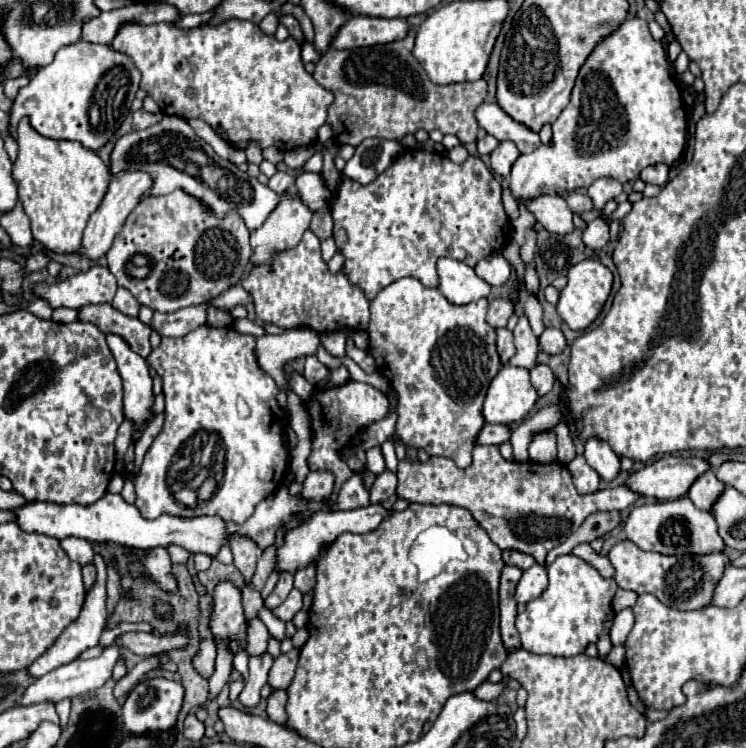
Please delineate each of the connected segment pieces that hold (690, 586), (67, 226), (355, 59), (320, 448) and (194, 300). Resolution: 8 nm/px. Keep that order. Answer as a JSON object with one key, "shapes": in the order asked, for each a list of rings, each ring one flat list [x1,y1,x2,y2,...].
{"shapes":[[[623,540,609,550,609,560,615,566,615,582,619,588,633,590,637,594,653,594,659,602,675,610,699,610,713,602,715,586,727,570,729,556,725,552,711,554,683,554,665,556,659,552,645,552,631,540]],[[21,118,17,124,17,142,19,142,19,154,17,160,13,164,13,180,19,188,19,200,25,206,25,214,31,220,31,230,33,230,33,238,39,240,47,250,55,252,55,254,75,254,79,252,81,246,81,236,83,230,87,226,89,216,97,210,97,206,101,204,111,174,107,164,97,156,97,152,85,148,83,144,75,144,69,140,53,140,53,138,45,138,41,136,31,124,29,118]],[[415,28,401,40,377,44,355,50,327,50,315,66,313,78,327,90,335,92,335,102,329,106,327,122,335,130,339,144,357,146,365,138,379,136,387,140,401,140,405,134,415,134,419,128,431,132,441,130,453,134,461,144,477,140,475,110,485,102,487,82,457,82,437,86,429,80,423,66,413,58]],[[349,380,333,388,315,388,311,398,305,402,305,406,311,420,311,454,307,458,307,464,309,464,309,470,331,472,335,476,335,486,327,500,327,510,333,510,341,486,355,474,343,460,343,448,351,442,351,438,359,432,359,428,367,428,375,420,381,420,387,416,389,400,377,388]],[[183,190,167,196,143,198,115,236,107,262,117,284,127,288,139,304,157,312,205,304,235,286,247,272,251,256,249,230,239,216,215,218]]]}

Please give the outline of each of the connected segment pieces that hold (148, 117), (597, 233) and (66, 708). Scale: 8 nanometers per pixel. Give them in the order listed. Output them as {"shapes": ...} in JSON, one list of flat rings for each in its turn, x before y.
{"shapes":[[[137,110,137,112,133,112,133,130,145,130,145,128,157,124,161,118,163,118,161,112,151,114,145,110]],[[611,200,603,206,603,210,599,212,599,216,595,220,591,220,583,232,583,242,587,242,589,248,599,250,609,242,609,218,615,212,617,202]],[[66,698,65,700,61,700,61,702,57,702,55,704,55,708,57,713,60,716,60,727,63,729,68,724,68,719,70,715,70,708,71,708,71,700]]]}

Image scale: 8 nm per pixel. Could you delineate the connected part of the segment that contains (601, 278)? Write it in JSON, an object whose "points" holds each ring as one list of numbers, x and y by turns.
{"points":[[587,258,587,260,583,260,583,262,569,268,567,280,569,282,561,290,561,296,559,296,559,302,557,302,557,312,571,330,585,330,599,316,599,312,603,310,603,304,605,304,605,300,611,292,613,274,599,260]]}

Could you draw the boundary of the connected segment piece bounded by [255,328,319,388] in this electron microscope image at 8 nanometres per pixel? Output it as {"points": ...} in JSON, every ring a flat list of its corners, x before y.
{"points":[[297,328,287,330,279,336,261,336,256,338,255,353,259,366,271,372,275,384,279,388,287,386,283,370,285,364,291,360,315,355,319,346,319,334,311,328]]}

